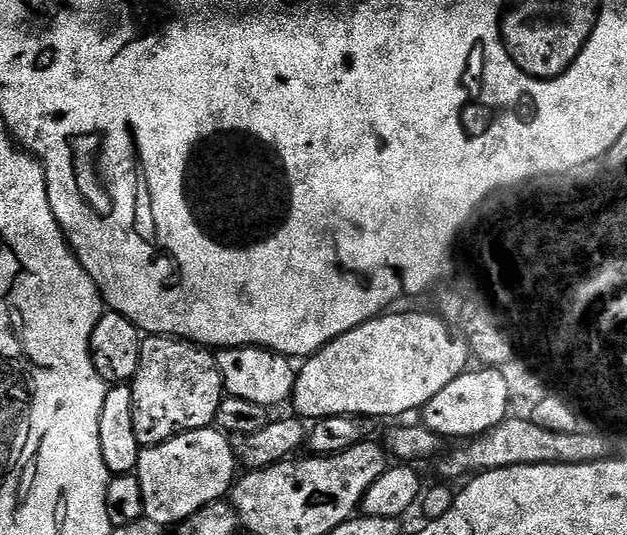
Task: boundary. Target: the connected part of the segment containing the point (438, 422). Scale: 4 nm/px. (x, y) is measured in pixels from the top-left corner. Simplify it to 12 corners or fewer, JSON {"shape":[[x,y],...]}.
{"shape":[[499,368],[468,369],[420,410],[439,438],[473,439],[506,419]]}

